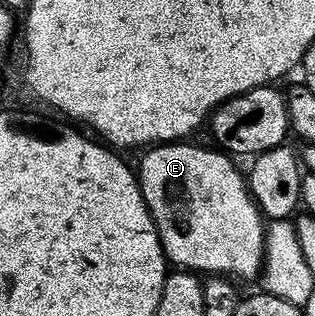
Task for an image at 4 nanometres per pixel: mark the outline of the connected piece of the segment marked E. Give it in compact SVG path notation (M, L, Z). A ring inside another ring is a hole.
M173 142L149 147L145 151L148 153L140 160L140 168L138 164L142 198L156 224L167 263L176 264L172 266L195 274L219 274L237 281L255 281L264 262L266 224L260 208L249 192L245 173L236 169L237 161L231 155L215 147L199 148L196 144L188 143L192 142Z

